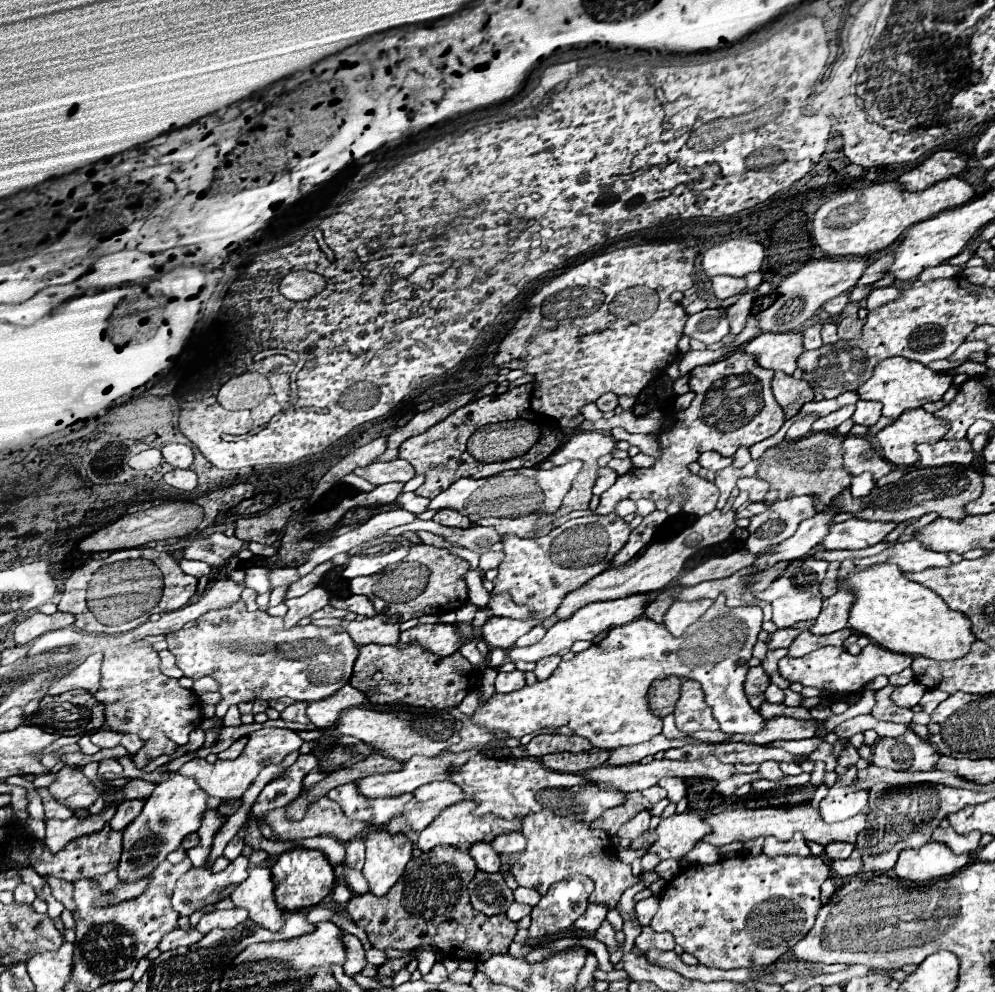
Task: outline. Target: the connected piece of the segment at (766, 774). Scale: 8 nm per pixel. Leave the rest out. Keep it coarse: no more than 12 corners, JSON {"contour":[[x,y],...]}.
{"contour":[[776,761],[760,763],[760,775],[772,781],[784,777]]}

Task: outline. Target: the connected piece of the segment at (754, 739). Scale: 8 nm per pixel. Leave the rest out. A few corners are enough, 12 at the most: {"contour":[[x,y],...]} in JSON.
{"contour":[[776,717],[754,735],[730,741],[772,743],[776,739],[810,739],[820,723],[814,719]]}

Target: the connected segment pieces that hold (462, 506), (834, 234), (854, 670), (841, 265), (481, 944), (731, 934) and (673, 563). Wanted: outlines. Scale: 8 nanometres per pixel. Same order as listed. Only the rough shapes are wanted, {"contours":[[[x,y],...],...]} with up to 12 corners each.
{"contours":[[[582,461],[458,479],[428,509],[536,537]],[[958,177],[834,195],[814,214],[832,257],[888,249],[908,227],[972,201]],[[870,643],[858,655],[822,647],[784,657],[780,675],[826,687],[860,691],[878,675],[900,673],[910,655]],[[812,259],[754,315],[760,331],[790,333],[850,291],[864,259]],[[468,853],[412,857],[346,911],[376,949],[480,963],[518,929],[474,913]],[[822,857],[690,865],[650,927],[706,967],[770,965],[814,925]],[[714,509],[644,555],[568,593],[558,621],[594,601],[660,591],[686,559],[726,541],[734,509]]]}

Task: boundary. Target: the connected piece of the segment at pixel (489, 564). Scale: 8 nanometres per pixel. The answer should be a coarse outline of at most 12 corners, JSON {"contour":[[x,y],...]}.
{"contour":[[486,551],[480,557],[480,571],[496,569],[502,551]]}

